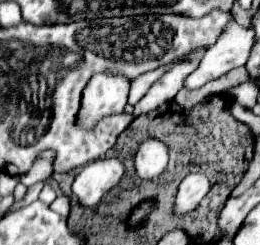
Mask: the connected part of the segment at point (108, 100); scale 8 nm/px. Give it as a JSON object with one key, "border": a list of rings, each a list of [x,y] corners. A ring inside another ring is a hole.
{"border":[[[95,75],[83,91],[81,101],[81,123],[85,127],[93,127],[97,119],[113,113],[121,113],[127,103],[129,93],[129,79],[109,77],[109,75]]]}

